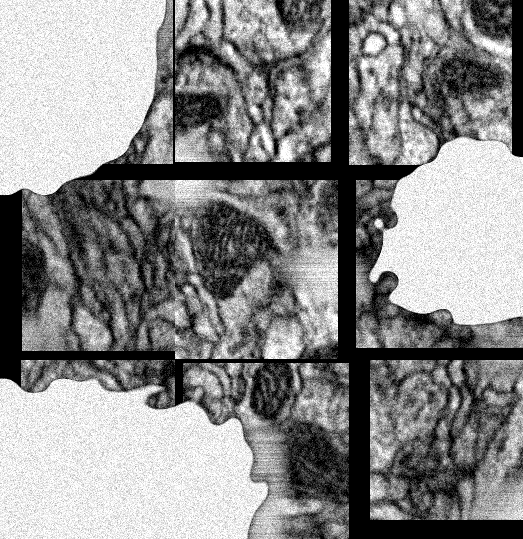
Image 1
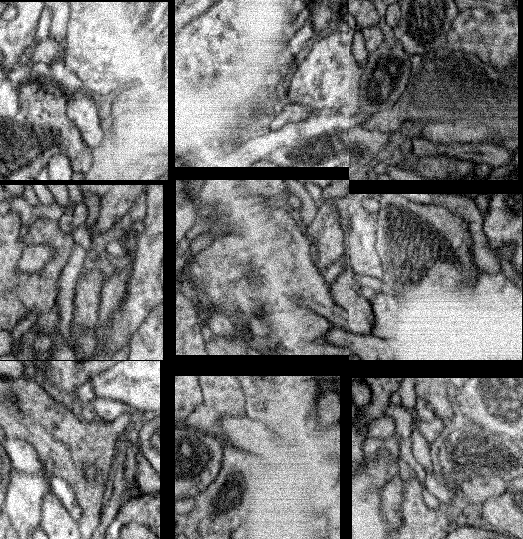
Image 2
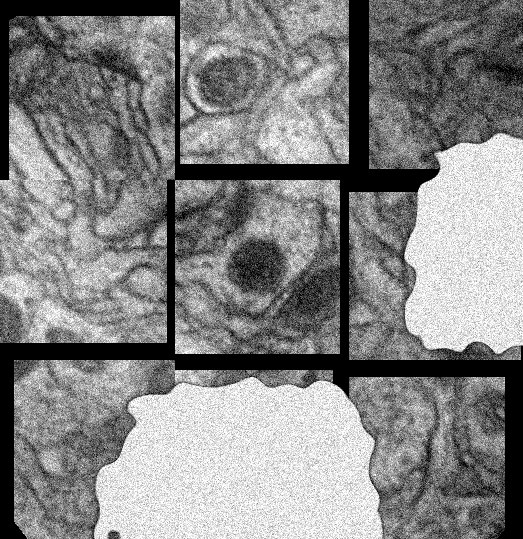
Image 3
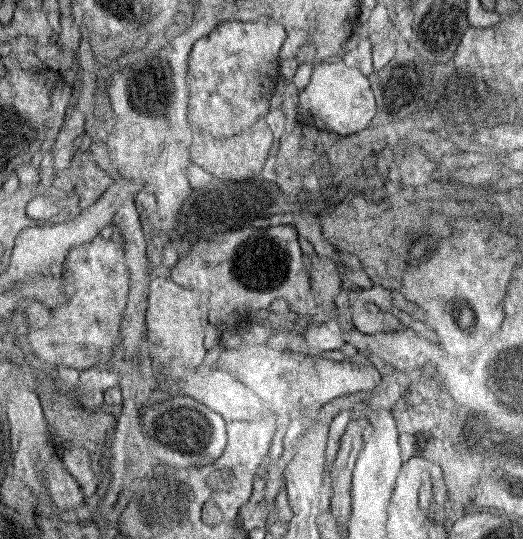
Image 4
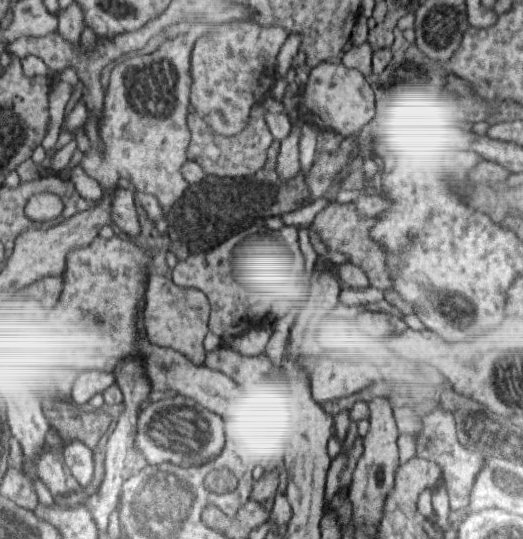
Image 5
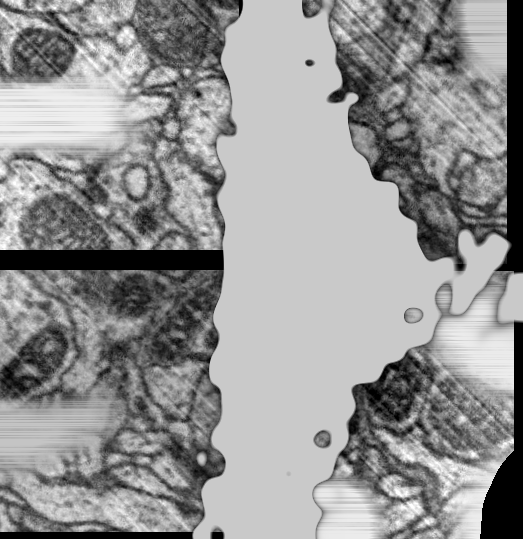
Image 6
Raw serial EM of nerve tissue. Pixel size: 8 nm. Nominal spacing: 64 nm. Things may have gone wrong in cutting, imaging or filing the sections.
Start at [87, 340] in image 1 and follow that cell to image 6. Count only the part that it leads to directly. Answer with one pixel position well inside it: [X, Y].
[402, 514]

